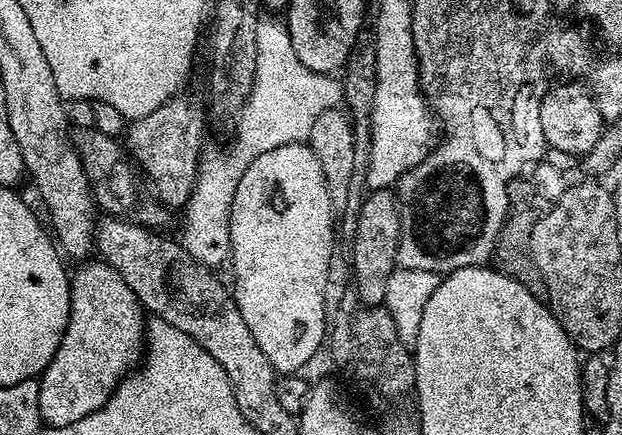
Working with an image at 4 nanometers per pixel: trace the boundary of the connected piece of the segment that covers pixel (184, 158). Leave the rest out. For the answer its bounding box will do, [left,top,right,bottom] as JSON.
[126,95,206,211]

